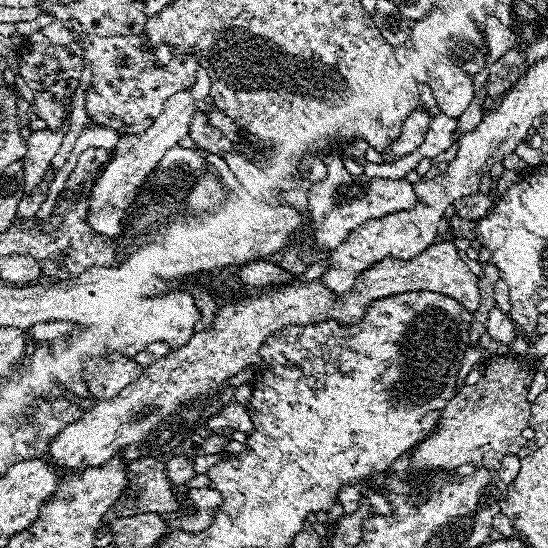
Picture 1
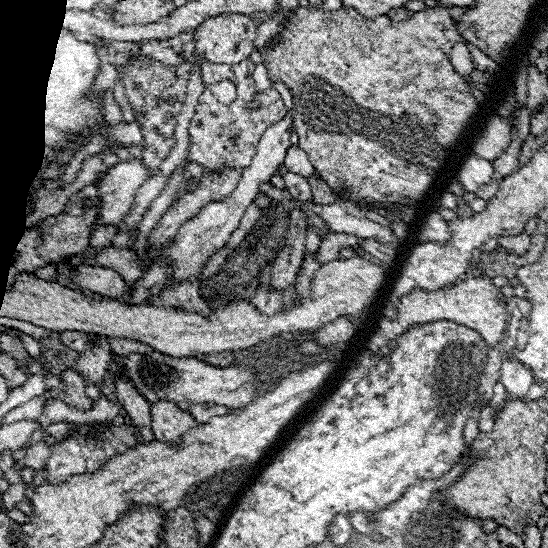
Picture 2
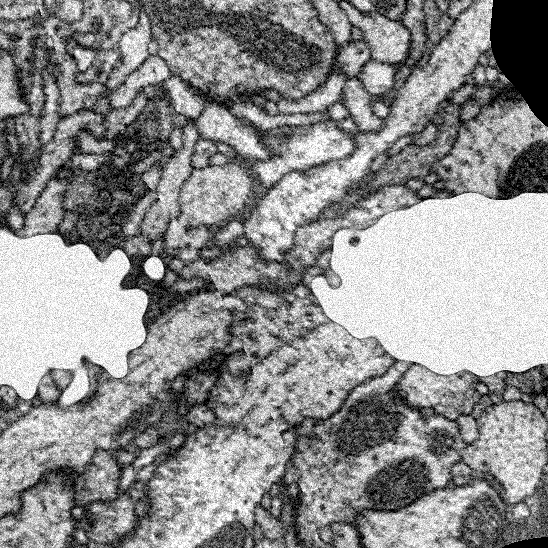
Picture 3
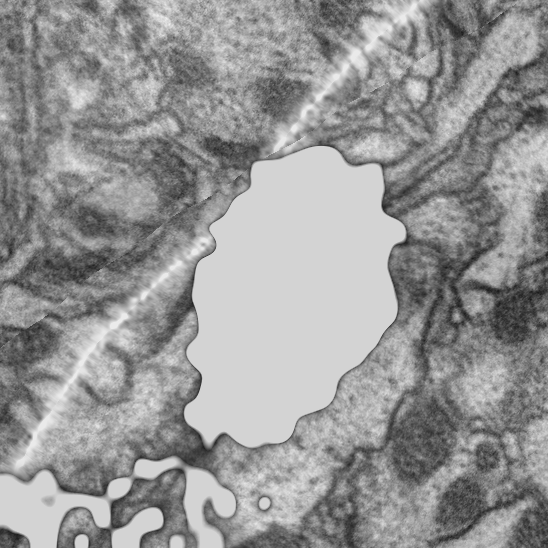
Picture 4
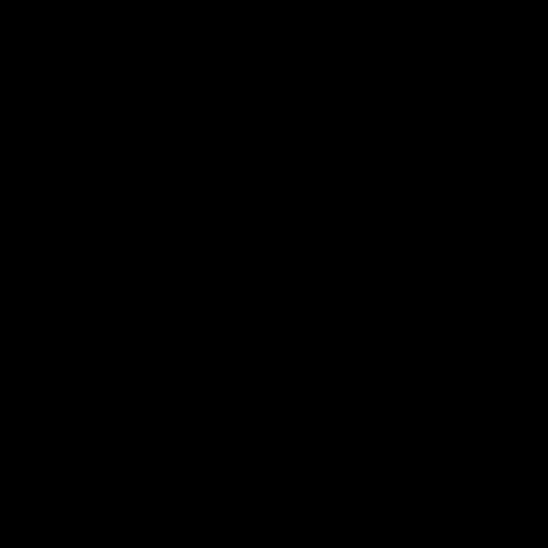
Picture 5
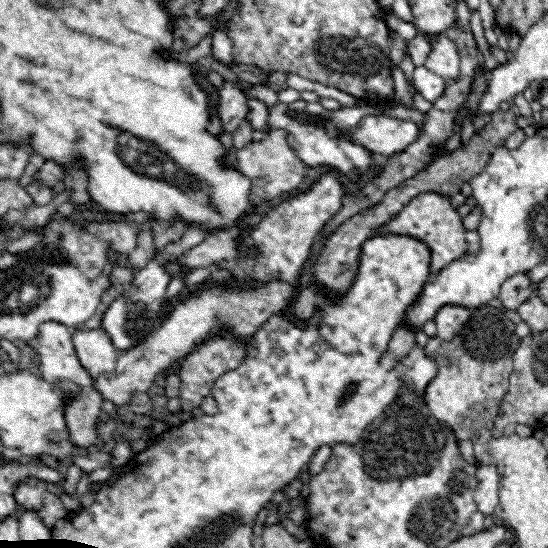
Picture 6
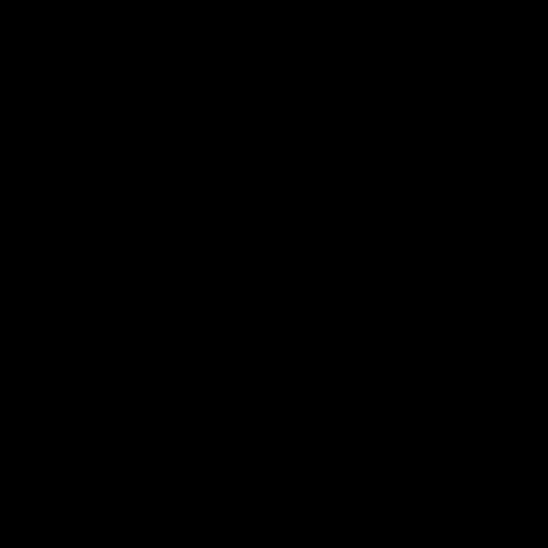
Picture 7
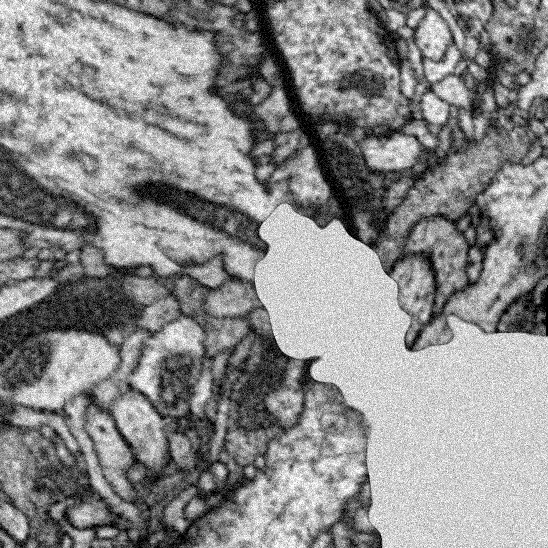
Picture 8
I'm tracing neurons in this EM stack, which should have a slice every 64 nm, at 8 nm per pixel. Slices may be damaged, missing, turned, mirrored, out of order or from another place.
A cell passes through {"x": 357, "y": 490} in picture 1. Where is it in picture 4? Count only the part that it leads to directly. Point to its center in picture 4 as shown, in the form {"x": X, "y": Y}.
{"x": 342, "y": 489}

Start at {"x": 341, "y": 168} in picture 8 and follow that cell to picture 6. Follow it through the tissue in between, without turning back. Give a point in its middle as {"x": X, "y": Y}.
{"x": 313, "y": 132}

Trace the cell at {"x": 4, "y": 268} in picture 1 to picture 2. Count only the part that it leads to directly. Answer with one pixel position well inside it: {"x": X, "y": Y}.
{"x": 94, "y": 280}

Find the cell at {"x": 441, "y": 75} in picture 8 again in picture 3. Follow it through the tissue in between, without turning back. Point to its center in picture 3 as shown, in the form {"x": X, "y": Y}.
{"x": 352, "y": 58}

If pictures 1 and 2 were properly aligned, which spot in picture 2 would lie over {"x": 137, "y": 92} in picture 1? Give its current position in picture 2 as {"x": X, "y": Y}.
{"x": 235, "y": 126}

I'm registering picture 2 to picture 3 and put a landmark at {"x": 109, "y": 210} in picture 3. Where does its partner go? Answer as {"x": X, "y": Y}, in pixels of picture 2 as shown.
{"x": 236, "y": 271}

